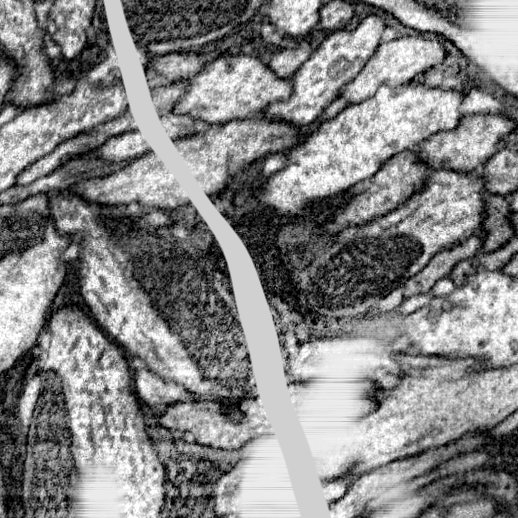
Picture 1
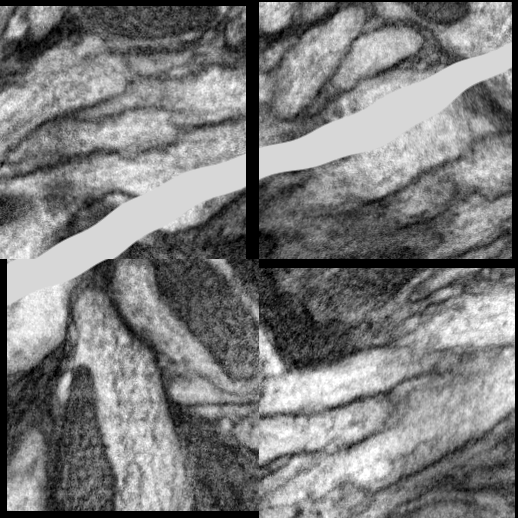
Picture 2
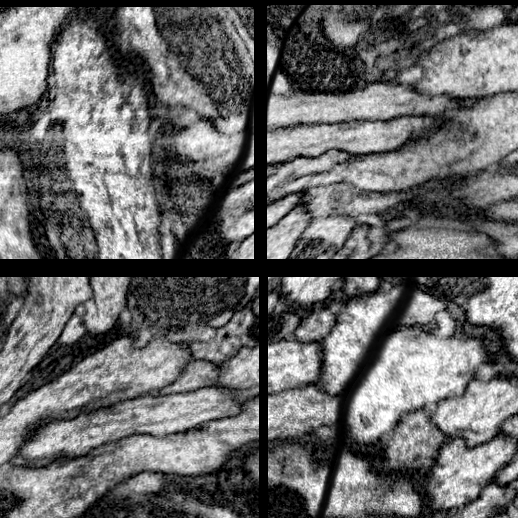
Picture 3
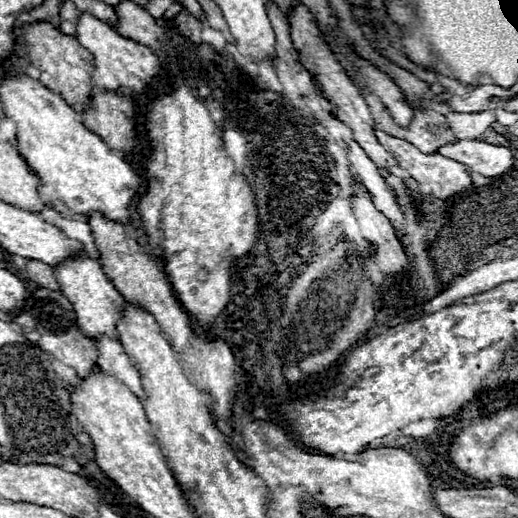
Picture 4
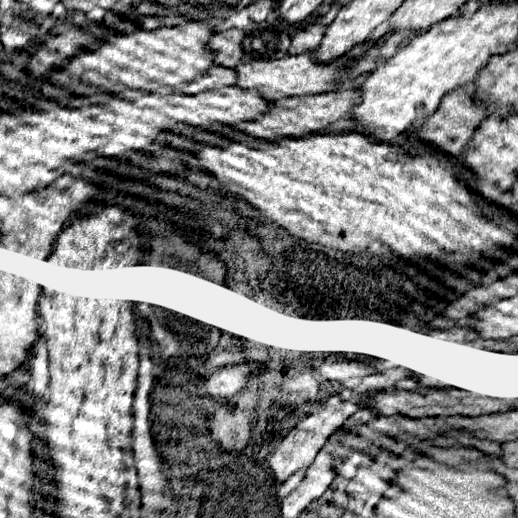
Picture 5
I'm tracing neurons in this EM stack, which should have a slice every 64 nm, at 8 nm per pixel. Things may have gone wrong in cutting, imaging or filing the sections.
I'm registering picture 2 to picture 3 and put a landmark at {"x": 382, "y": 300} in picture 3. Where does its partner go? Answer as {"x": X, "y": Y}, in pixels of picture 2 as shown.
{"x": 339, "y": 19}

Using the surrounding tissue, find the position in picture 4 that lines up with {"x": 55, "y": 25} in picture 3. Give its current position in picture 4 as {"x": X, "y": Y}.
{"x": 328, "y": 453}

